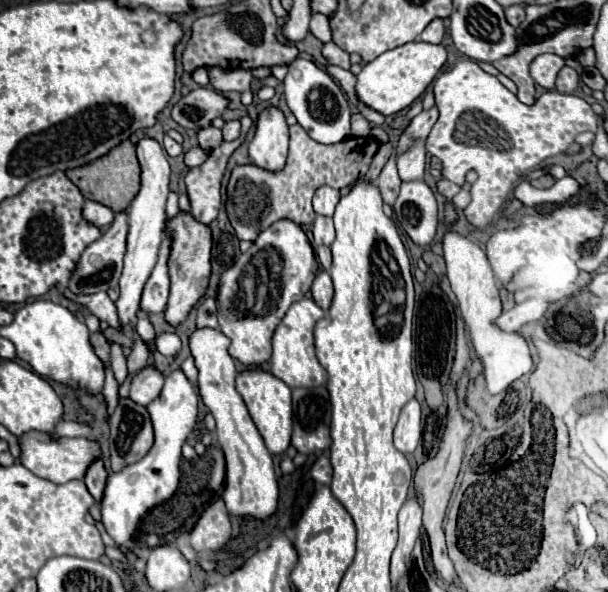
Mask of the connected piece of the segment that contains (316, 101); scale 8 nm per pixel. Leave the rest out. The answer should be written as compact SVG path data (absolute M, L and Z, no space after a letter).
M296 58L288 64L288 74L284 78L284 96L286 104L296 116L298 124L308 132L308 136L320 144L338 144L344 138L350 138L350 102L346 92L334 82L334 78L320 70L312 60Z

